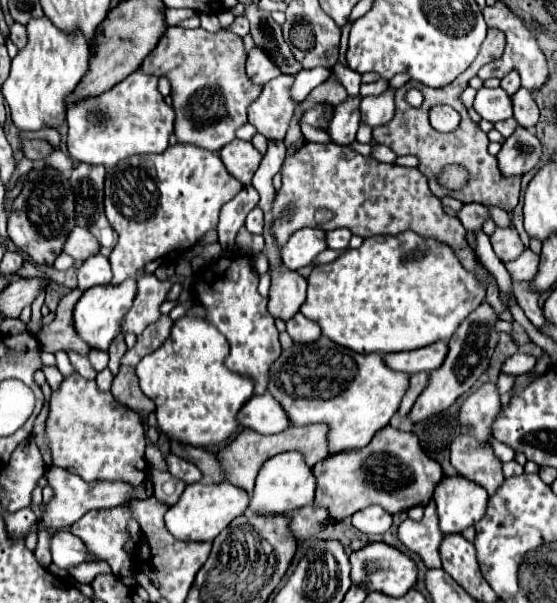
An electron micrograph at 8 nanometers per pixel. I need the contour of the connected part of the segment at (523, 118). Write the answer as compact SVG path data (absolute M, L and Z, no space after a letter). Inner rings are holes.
M520 88L512 96L512 104L514 104L514 118L518 120L520 126L528 128L528 126L534 126L538 122L538 106L536 106L530 90Z

